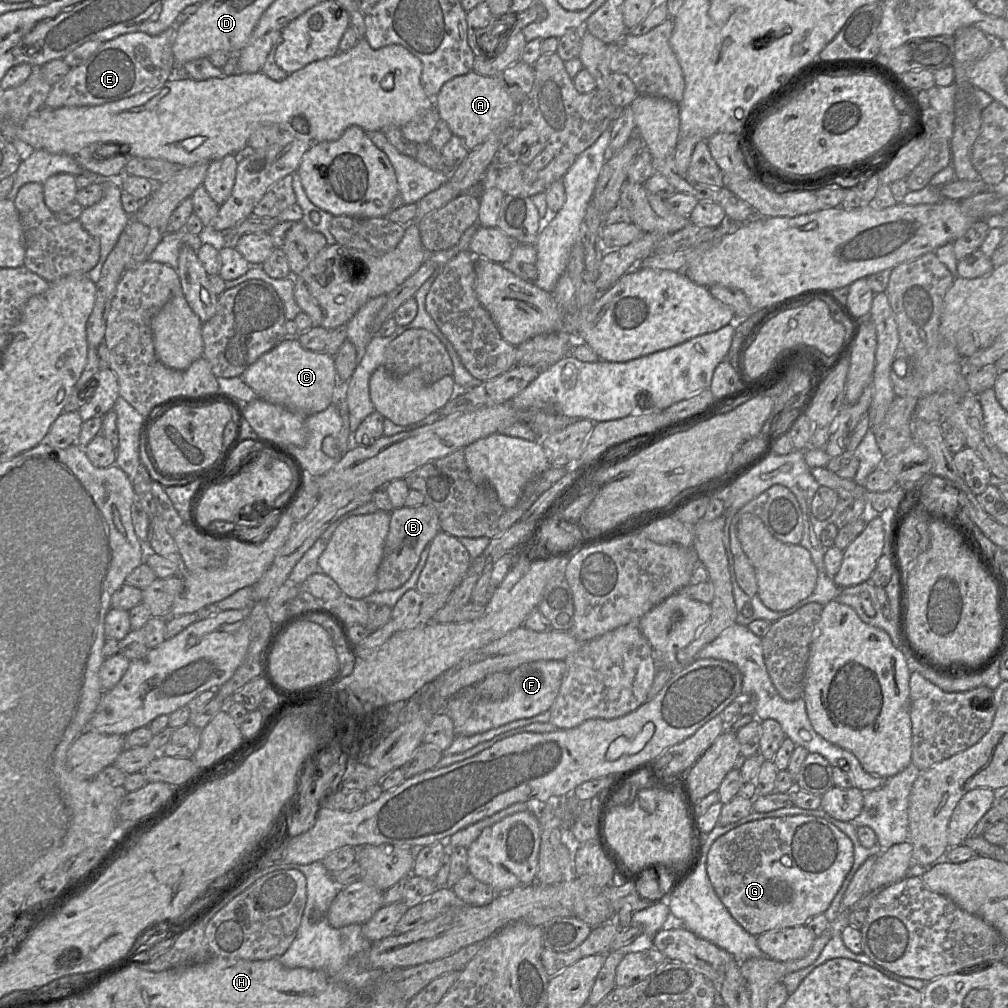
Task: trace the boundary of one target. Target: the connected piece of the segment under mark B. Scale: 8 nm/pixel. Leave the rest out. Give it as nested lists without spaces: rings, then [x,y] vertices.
[[[403,506],[390,514],[390,526],[385,540],[384,555],[377,572],[377,592],[403,586],[415,570],[425,546],[441,531],[437,511],[433,506]]]

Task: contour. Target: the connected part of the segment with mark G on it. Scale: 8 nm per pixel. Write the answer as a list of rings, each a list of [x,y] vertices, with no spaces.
[[[791,816],[781,818],[767,818],[752,821],[736,827],[718,838],[710,848],[707,857],[707,873],[715,893],[727,908],[732,917],[748,933],[758,936],[764,932],[805,925],[816,915],[824,914],[829,908],[835,895],[839,891],[845,877],[854,862],[854,848],[850,838],[826,820],[813,816]]]

